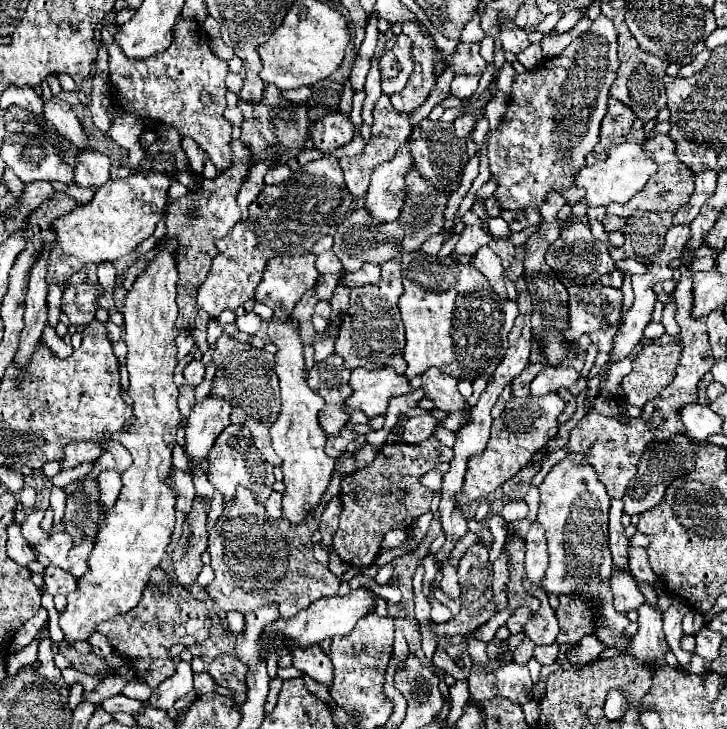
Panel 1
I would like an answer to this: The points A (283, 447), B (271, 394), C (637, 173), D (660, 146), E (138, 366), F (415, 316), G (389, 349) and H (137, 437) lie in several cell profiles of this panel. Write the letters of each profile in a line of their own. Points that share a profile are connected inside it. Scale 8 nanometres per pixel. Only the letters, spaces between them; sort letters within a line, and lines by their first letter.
A
B
C
D
E H
F
G

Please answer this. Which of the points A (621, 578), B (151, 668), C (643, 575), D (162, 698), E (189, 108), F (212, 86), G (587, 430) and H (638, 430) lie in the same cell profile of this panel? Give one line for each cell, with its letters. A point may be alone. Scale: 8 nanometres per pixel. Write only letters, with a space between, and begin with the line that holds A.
A
B
C
D
E F
G H

